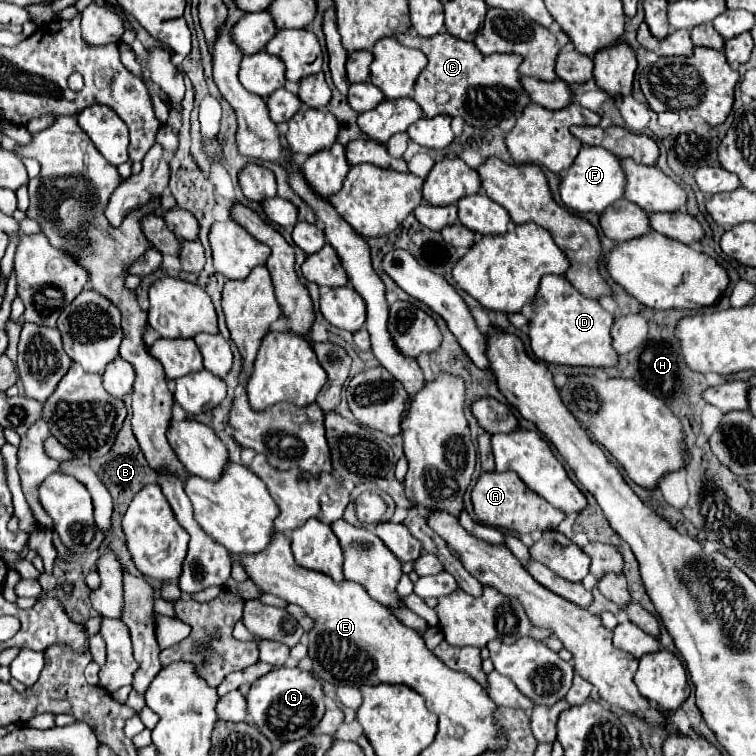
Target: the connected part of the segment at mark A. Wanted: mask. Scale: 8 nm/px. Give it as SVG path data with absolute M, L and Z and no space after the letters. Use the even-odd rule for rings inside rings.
M483 472L471 492L471 500L479 522L499 530L505 528L507 532L515 532L515 534L555 530L559 522L565 518L561 510L551 506L545 498L541 498L533 490L529 490L515 472L503 472L503 474Z

